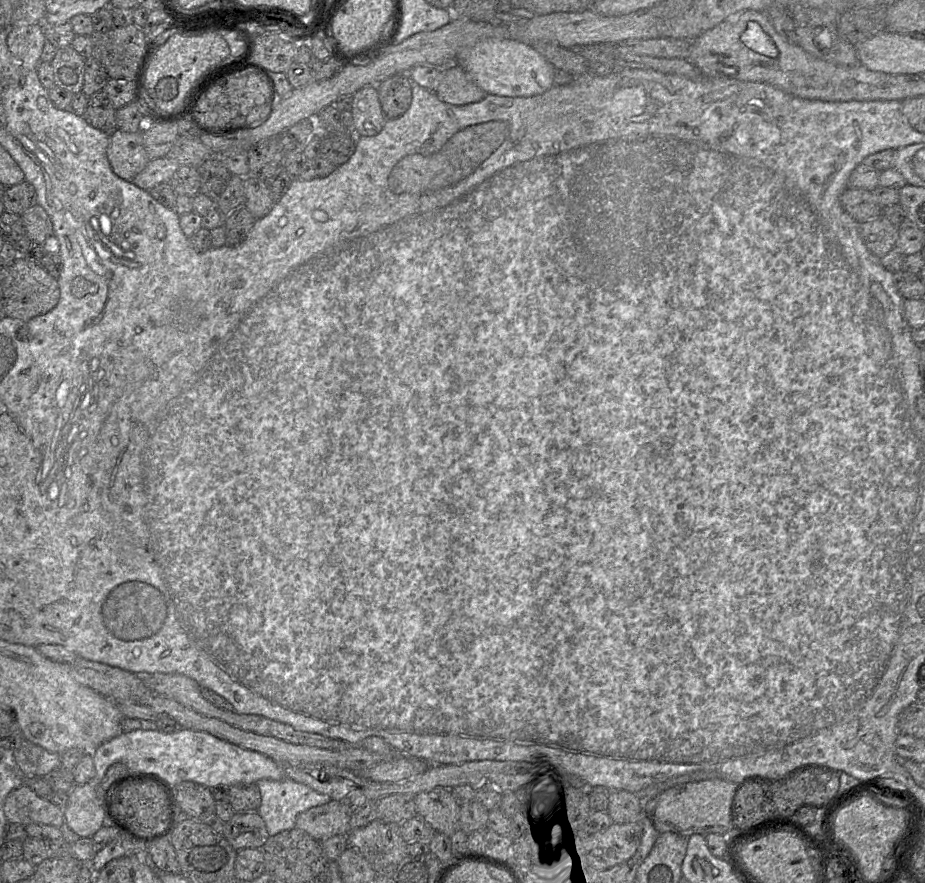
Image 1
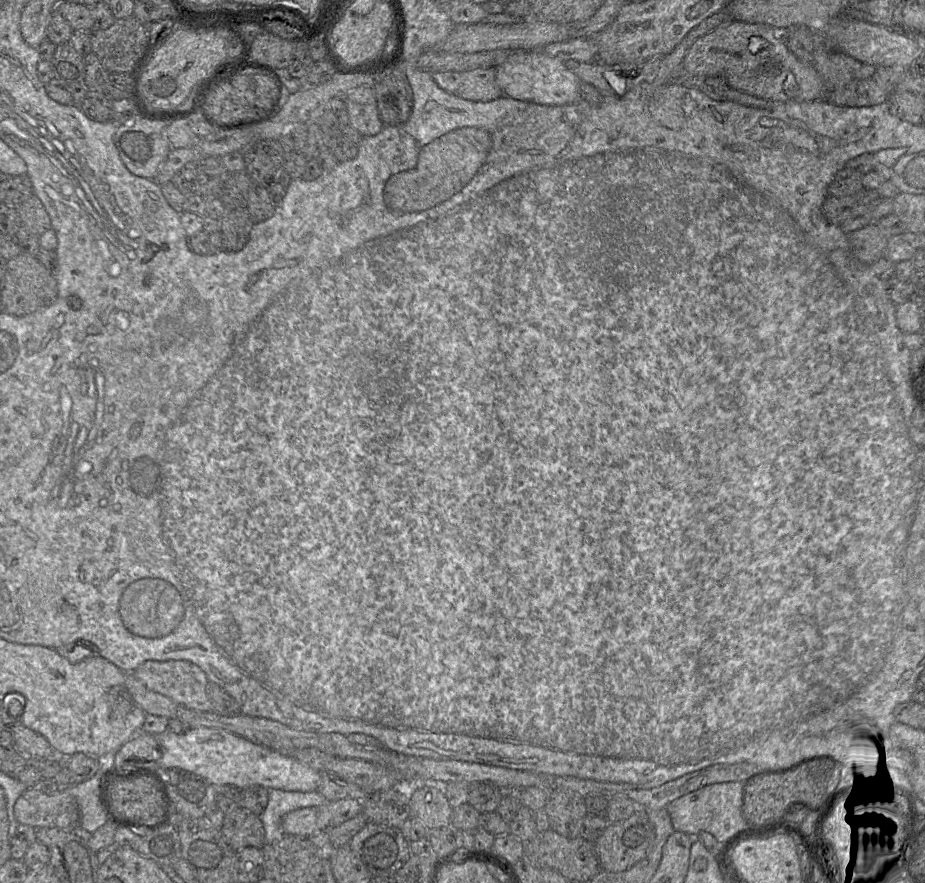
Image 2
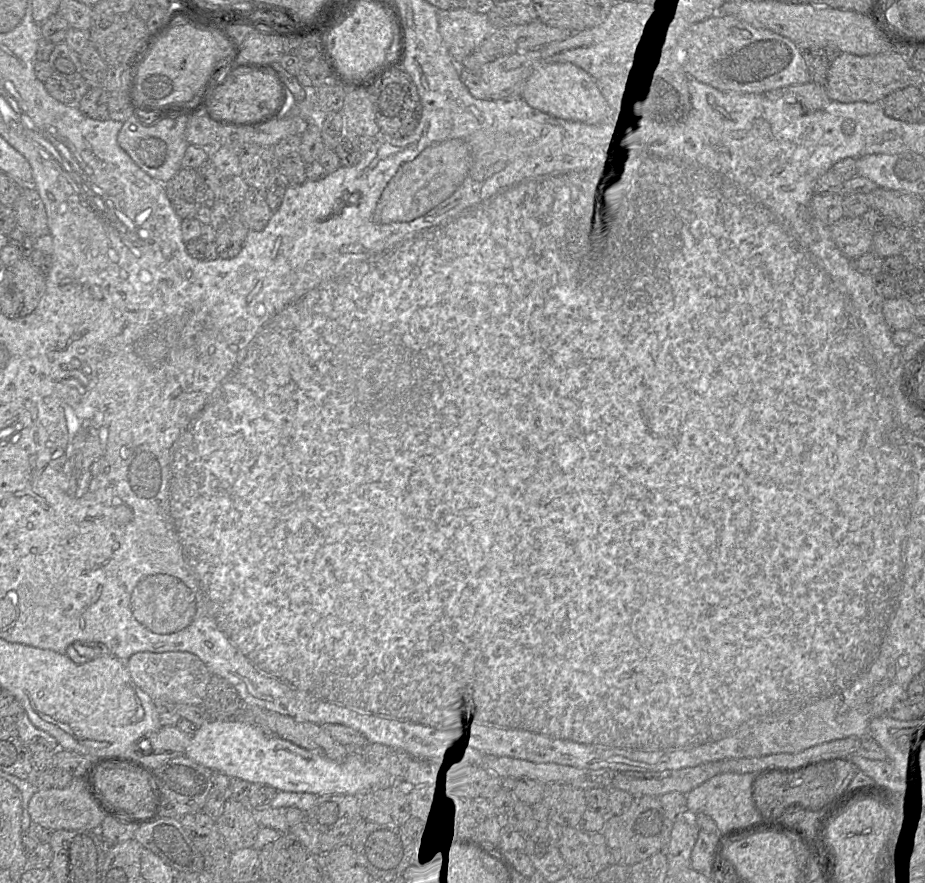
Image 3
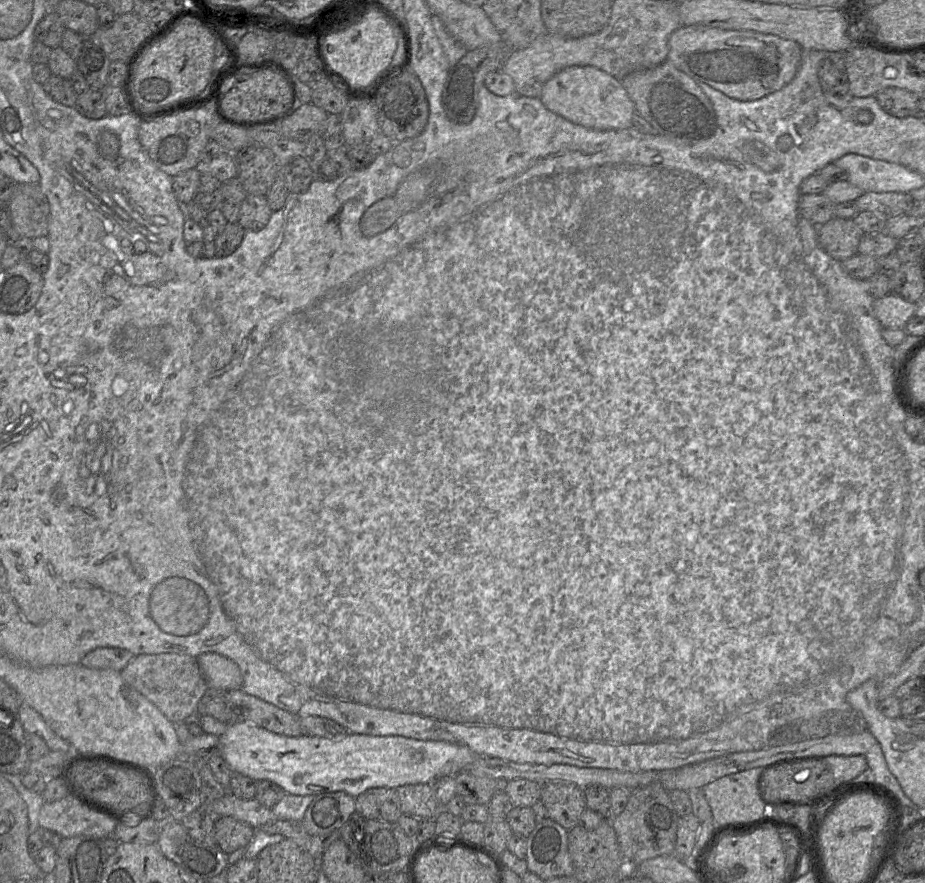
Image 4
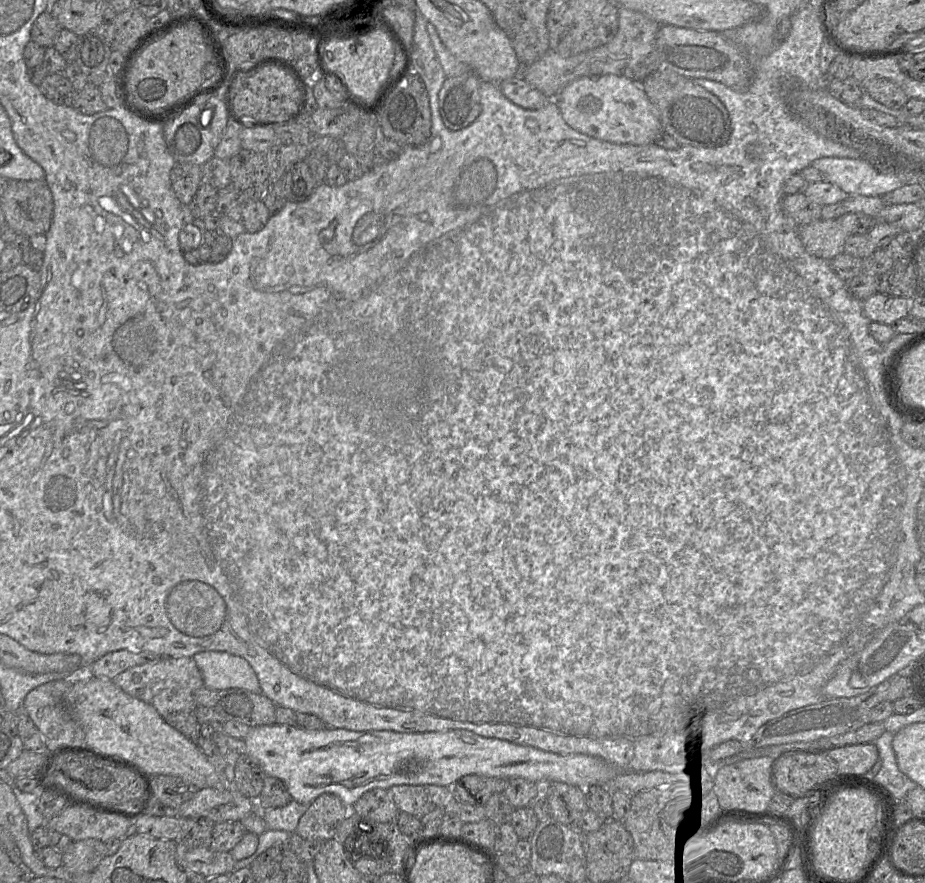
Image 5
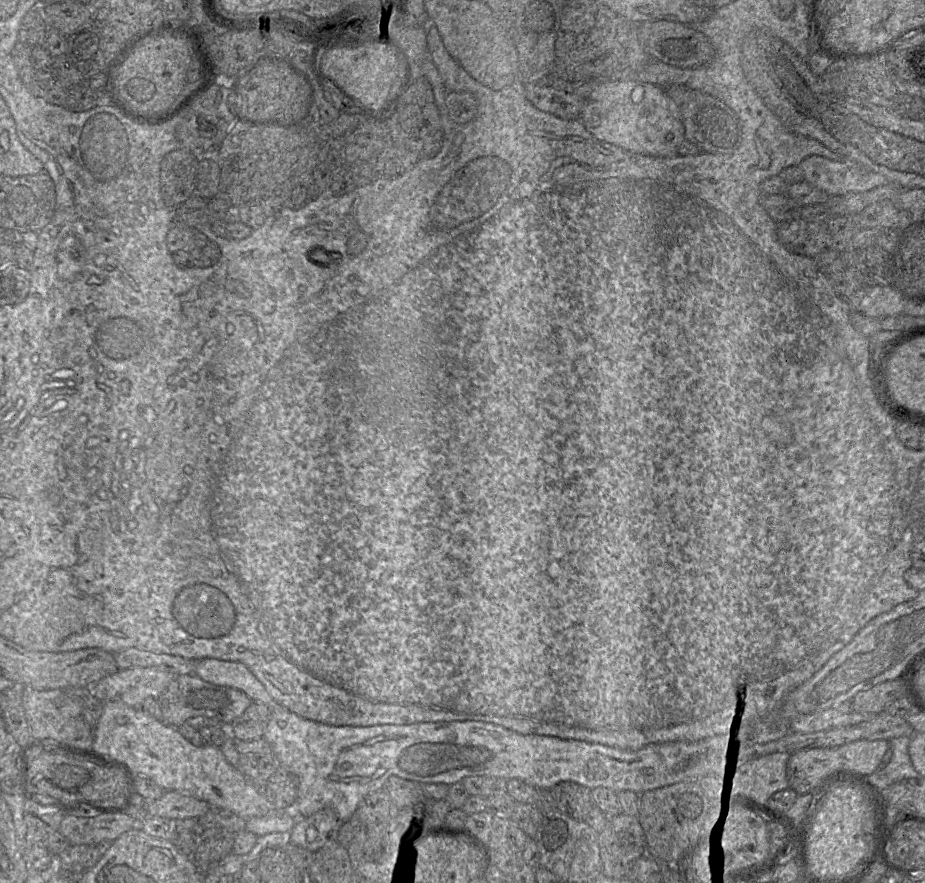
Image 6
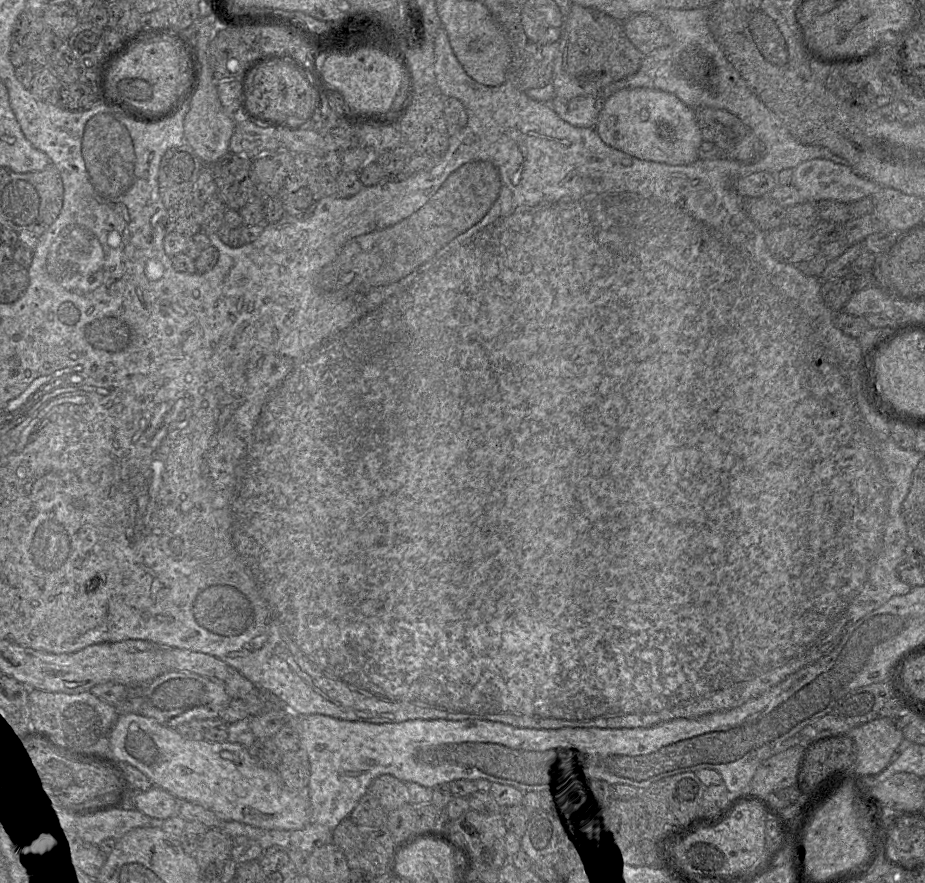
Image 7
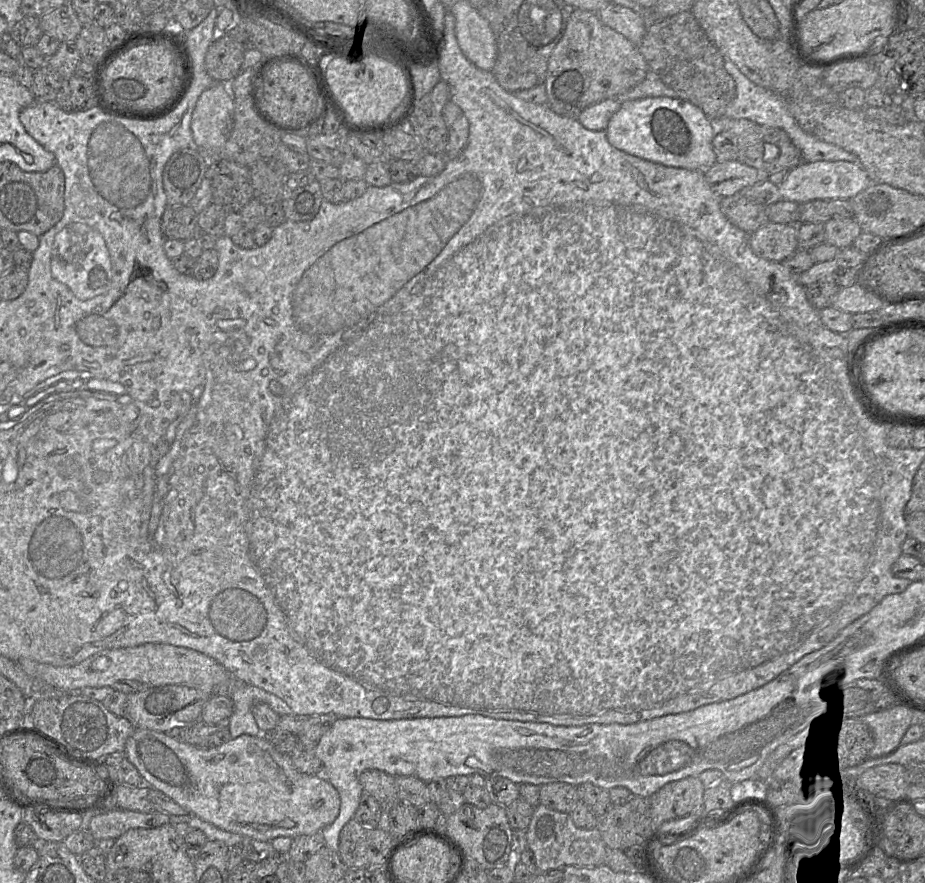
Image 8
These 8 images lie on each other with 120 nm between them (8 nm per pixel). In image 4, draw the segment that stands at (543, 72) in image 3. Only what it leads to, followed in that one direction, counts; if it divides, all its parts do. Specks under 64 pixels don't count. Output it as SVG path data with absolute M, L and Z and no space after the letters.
M570 66L555 74L543 86L541 102L565 119L596 130L622 130L633 125L635 106L621 80L593 66Z

